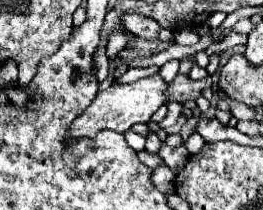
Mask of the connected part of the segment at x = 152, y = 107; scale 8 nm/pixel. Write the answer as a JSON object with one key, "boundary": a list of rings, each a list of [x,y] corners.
{"boundary":[[[152,75],[134,83],[126,83],[126,85],[110,85],[104,91],[98,91],[94,101],[86,107],[86,111],[76,117],[66,133],[66,141],[76,141],[80,137],[94,137],[98,131],[102,129],[112,129],[116,133],[126,133],[132,125],[136,123],[148,123],[152,113],[166,103],[166,83],[162,81],[160,75]]]}

